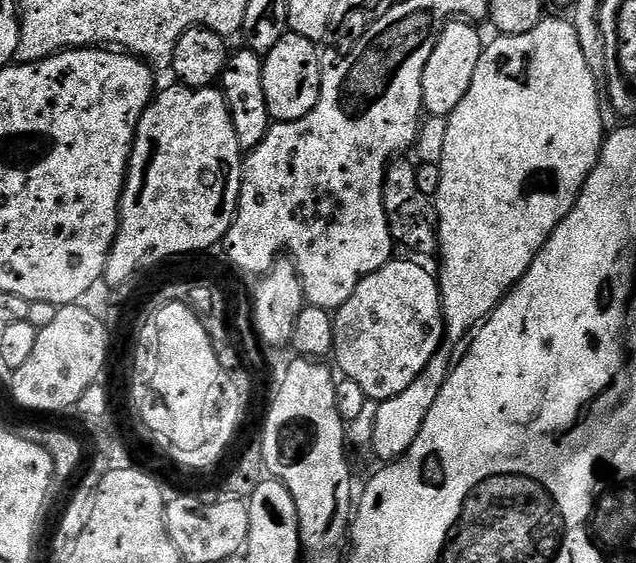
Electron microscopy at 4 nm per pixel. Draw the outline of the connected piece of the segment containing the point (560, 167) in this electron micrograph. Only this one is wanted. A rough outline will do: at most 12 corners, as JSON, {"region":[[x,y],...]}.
{"region":[[572,19],[484,45],[444,121],[444,339],[575,206],[607,135]]}

